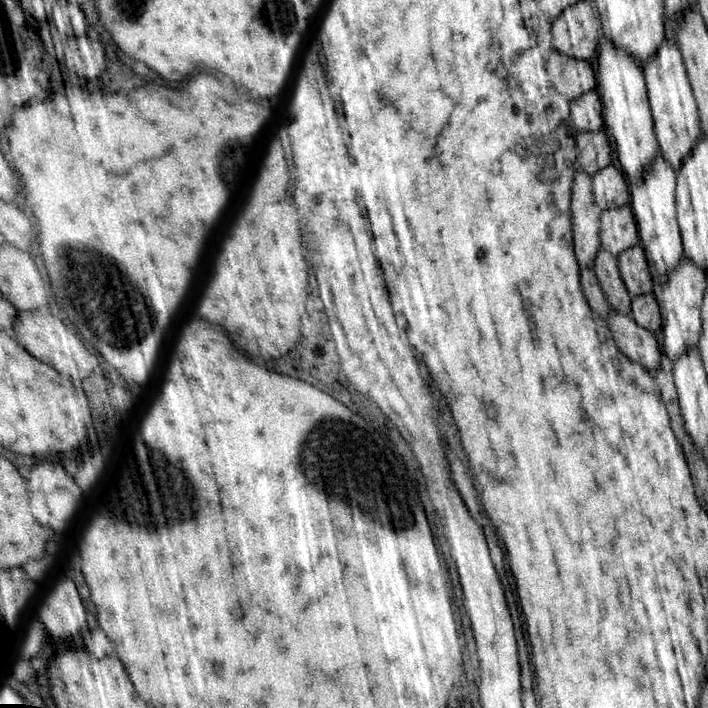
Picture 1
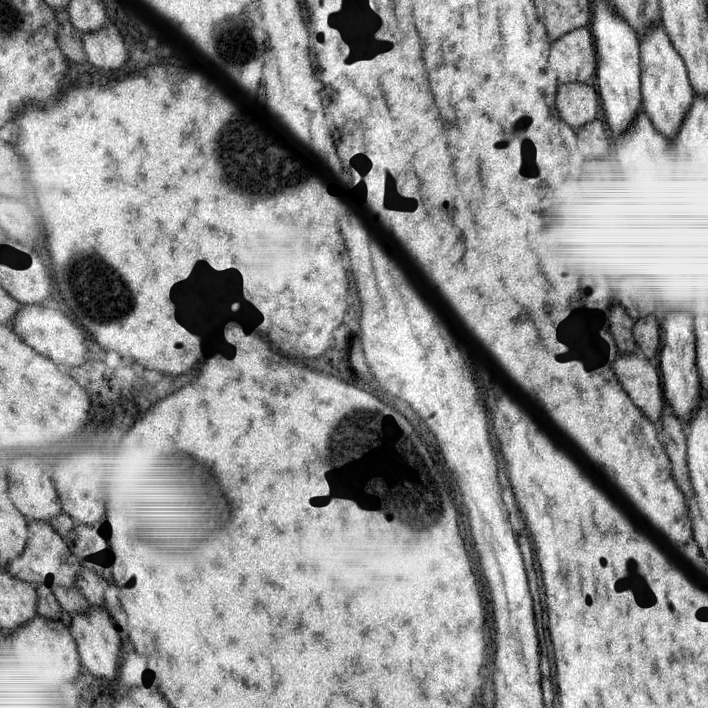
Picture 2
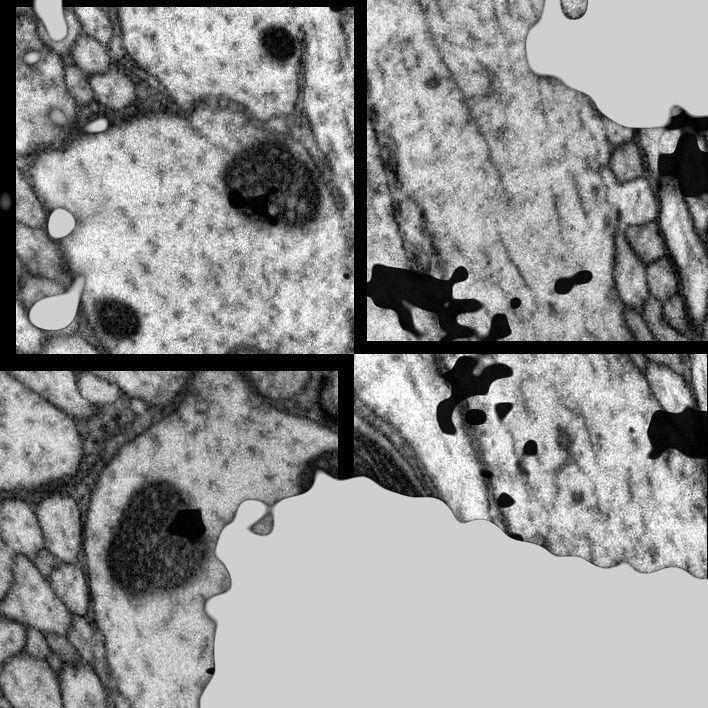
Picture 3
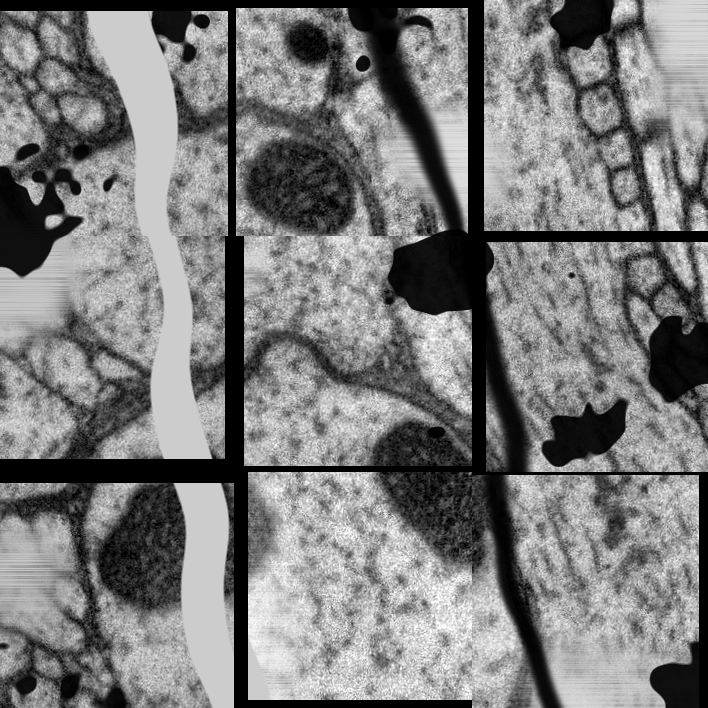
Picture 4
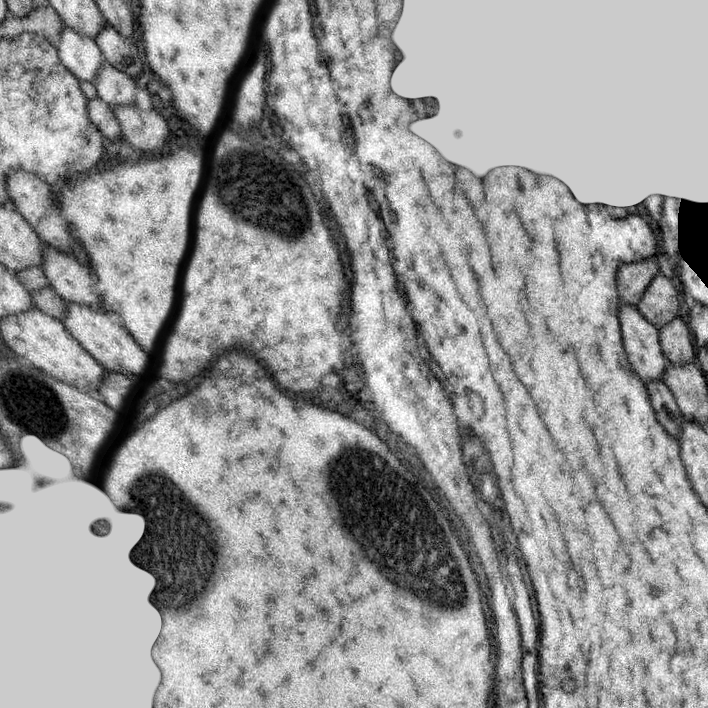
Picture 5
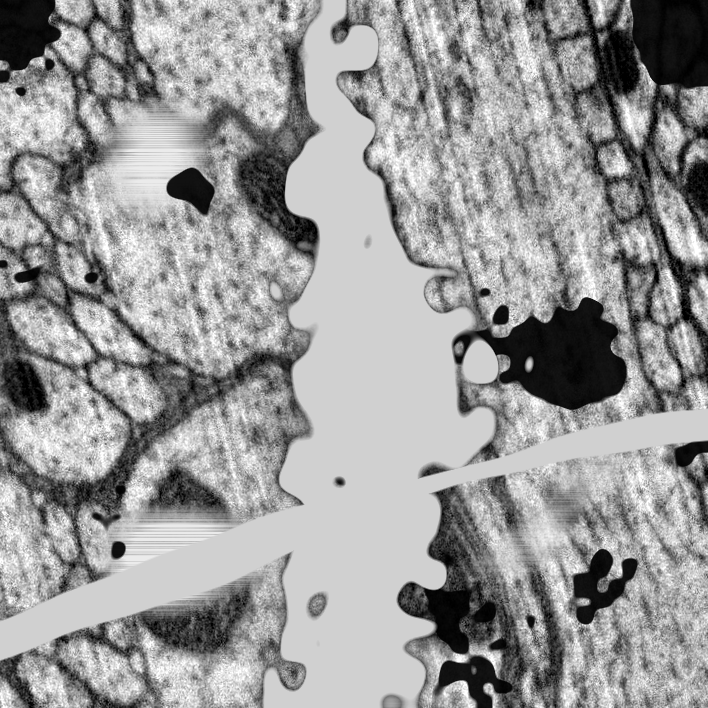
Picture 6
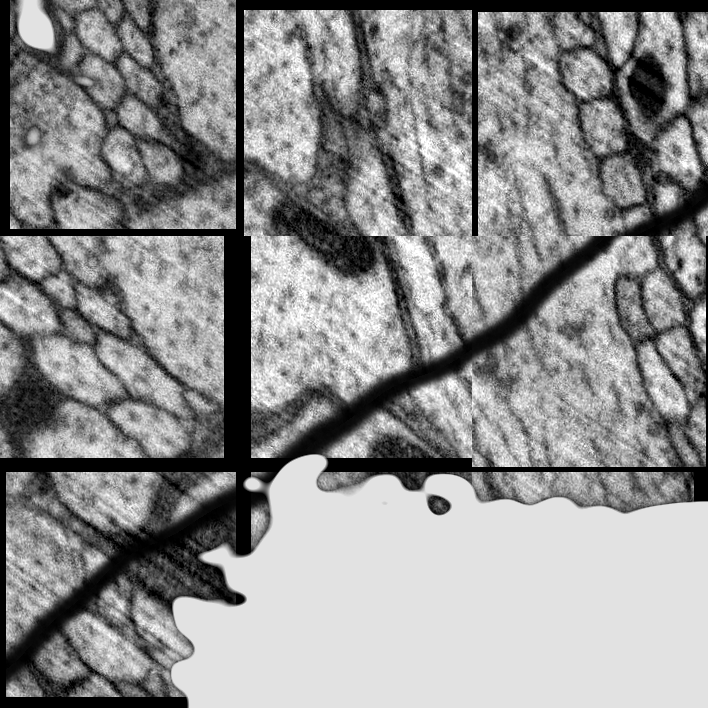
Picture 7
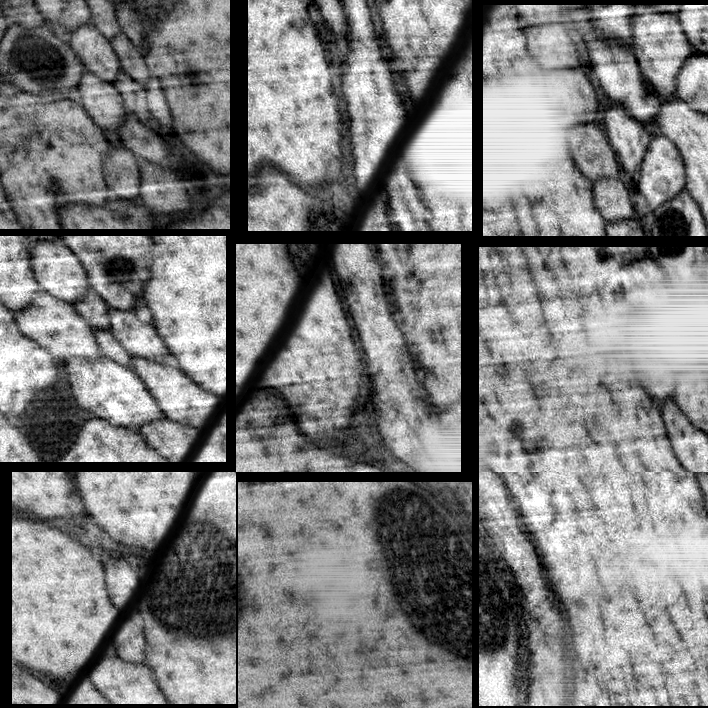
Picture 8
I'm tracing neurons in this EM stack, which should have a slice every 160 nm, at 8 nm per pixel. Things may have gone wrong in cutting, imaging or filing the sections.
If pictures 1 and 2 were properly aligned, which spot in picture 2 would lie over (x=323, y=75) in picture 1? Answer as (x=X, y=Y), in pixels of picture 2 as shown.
(x=324, y=107)

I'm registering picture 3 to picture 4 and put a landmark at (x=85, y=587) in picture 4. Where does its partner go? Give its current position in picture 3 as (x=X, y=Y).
(x=89, y=590)

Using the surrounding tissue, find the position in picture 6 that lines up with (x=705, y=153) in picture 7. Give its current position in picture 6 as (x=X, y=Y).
(x=677, y=96)

